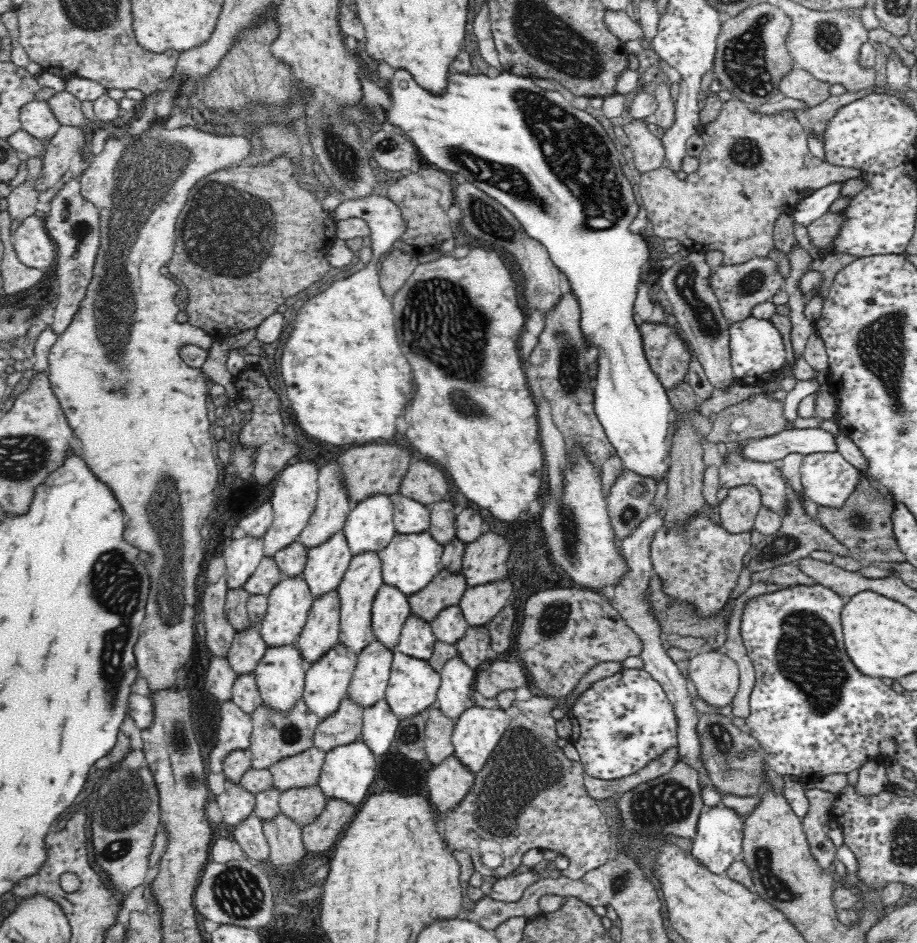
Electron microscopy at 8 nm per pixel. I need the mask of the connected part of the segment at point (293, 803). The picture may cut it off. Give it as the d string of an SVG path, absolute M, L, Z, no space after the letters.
M319 783L304 788L288 788L279 796L281 812L300 826L314 822L322 814L326 802L327 798Z

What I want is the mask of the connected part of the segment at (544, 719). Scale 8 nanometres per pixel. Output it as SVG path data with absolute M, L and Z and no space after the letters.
M533 693L529 700L515 700L507 715L510 724L504 732L495 751L480 772L475 773L475 781L468 794L454 808L443 813L440 820L444 822L442 837L452 849L471 854L475 870L484 876L500 878L516 872L526 852L535 848L541 852L552 850L558 855L566 856L568 867L563 875L578 880L585 873L606 864L612 852L610 827L600 811L596 799L588 794L584 784L585 770L580 761L565 757L562 748L556 745L557 734L555 718L551 712L556 706L566 706L570 711L579 694L566 697L550 697Z

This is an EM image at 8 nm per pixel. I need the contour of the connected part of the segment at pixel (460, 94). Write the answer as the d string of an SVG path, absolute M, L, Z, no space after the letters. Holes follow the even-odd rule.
M503 71L503 72L502 72L502 73L500 73L500 72L493 72L493 73L491 73L491 74L487 74L487 75L484 75L484 74L480 74L480 76L478 76L478 74L474 74L474 76L472 76L472 74L468 74L468 72L466 72L466 74L462 74L462 73L460 73L460 72L456 72L456 74L452 74L452 80L448 80L448 92L446 92L446 91L444 91L444 94L442 94L442 95L440 95L440 96L432 96L432 92L424 92L424 88L420 88L420 86L418 86L418 84L416 84L416 82L414 82L414 80L412 80L412 76L408 76L408 72L394 72L394 76L392 76L392 80L390 80L390 82L388 82L388 86L386 86L386 90L388 90L388 96L390 96L390 104L389 104L389 108L388 108L388 109L382 109L382 110L384 110L384 112L382 112L382 115L384 115L384 116L394 116L394 118L384 118L384 120L382 120L382 121L383 121L383 122L382 122L382 123L380 123L380 124L379 124L379 125L380 125L380 126L381 126L381 125L382 125L382 126L386 126L386 124L388 124L388 125L389 125L389 126L398 126L398 128L400 128L400 130L402 130L402 133L403 133L403 134L404 134L404 135L405 135L405 136L406 136L406 137L407 137L407 138L408 138L408 139L409 139L409 140L410 140L410 141L411 141L411 142L412 142L412 143L413 143L413 144L414 144L414 145L415 145L415 147L416 147L416 148L417 148L417 150L418 150L418 152L420 152L420 153L421 153L421 155L422 155L422 156L423 156L423 157L424 157L424 158L425 158L425 159L426 159L426 160L427 160L427 161L428 161L428 162L429 162L429 164L432 164L432 166L433 166L433 167L434 167L434 168L438 168L438 169L440 169L440 170L441 170L441 171L445 171L445 172L446 172L446 173L447 173L447 174L450 174L450 175L453 175L453 176L454 176L454 175L455 175L455 174L457 174L457 173L460 173L460 172L462 172L462 176L464 176L464 178L465 178L465 179L466 179L466 181L468 181L468 182L469 182L469 183L472 183L472 184L473 184L473 185L474 185L474 186L475 186L475 187L476 187L476 188L478 188L478 189L480 189L480 190L482 190L482 191L484 191L484 192L485 192L485 193L486 193L486 195L488 195L488 196L490 196L490 197L492 197L492 198L494 198L494 199L495 199L495 200L496 200L496 201L497 201L497 202L498 202L498 203L499 203L499 204L502 204L502 206L504 206L504 208L506 208L506 209L507 209L507 210L508 210L508 211L509 211L509 212L510 212L510 213L511 213L511 214L512 214L512 215L513 215L513 216L514 216L514 217L515 217L515 218L516 218L516 219L518 219L518 222L520 222L520 224L521 224L521 225L522 225L522 228L523 228L523 229L524 229L524 230L525 230L525 231L526 231L526 232L527 232L527 233L528 233L528 236L530 236L530 237L532 237L532 238L534 238L534 240L538 240L538 242L541 242L541 243L542 243L542 245L544 245L544 246L545 246L545 247L546 247L546 248L547 248L547 251L548 251L548 252L549 252L549 255L550 255L550 258L551 258L551 259L552 259L552 262L553 262L553 263L554 263L554 265L556 265L556 268L558 268L558 269L559 269L559 270L560 270L560 274L561 274L561 273L562 273L562 274L564 274L564 275L565 275L565 276L566 276L566 279L567 279L567 280L568 280L568 283L569 283L569 285L570 285L570 292L572 292L572 293L574 293L574 295L575 295L575 297L576 297L576 300L578 300L578 301L579 301L579 307L580 307L580 329L582 329L582 332L583 332L583 334L584 334L584 335L586 335L586 336L587 336L587 339L588 339L588 340L589 340L589 341L591 341L591 343L592 343L592 344L593 344L593 345L595 345L595 346L596 346L596 348L598 348L598 349L599 349L599 350L600 350L600 353L599 353L599 365L600 365L600 368L599 368L599 371L598 371L598 372L596 372L596 388L595 388L595 391L594 391L594 392L592 392L592 393L594 393L594 410L595 410L595 411L596 411L596 416L597 416L597 417L598 417L598 420L599 420L599 421L600 421L600 424L601 424L601 425L602 425L602 426L603 426L603 429L604 429L604 430L605 430L605 433L606 433L606 434L607 434L607 437L608 437L608 438L609 438L609 439L610 439L610 444L612 444L612 446L613 446L613 447L614 447L614 450L615 450L615 452L616 452L616 453L617 453L617 455L618 455L618 456L619 456L619 457L620 457L620 458L621 458L621 461L622 461L622 462L623 462L623 465L624 465L624 466L625 466L625 468L627 468L627 469L628 469L628 470L629 470L629 471L632 471L632 472L636 472L636 474L637 474L637 475L642 475L642 476L645 476L645 478L650 478L650 479L654 479L654 480L655 480L655 482L656 482L656 483L657 483L657 484L658 484L658 482L659 482L659 481L660 481L660 480L661 480L661 479L662 479L662 478L663 478L663 477L664 477L664 476L667 476L667 472L668 472L668 468L669 468L669 465L668 465L668 458L669 458L669 455L670 455L670 443L669 443L669 441L668 441L668 440L667 440L667 439L668 439L668 432L669 432L669 431L670 431L670 426L671 426L671 421L670 421L670 419L671 419L671 417L670 417L670 416L672 416L672 412L671 412L671 411L672 411L672 410L673 410L673 409L674 409L674 408L673 408L673 405L672 405L672 404L671 404L671 401L670 401L670 400L669 400L669 396L668 396L668 395L667 395L667 389L665 389L665 388L664 388L664 385L663 385L663 384L662 384L662 383L661 383L661 382L660 382L660 379L659 379L659 378L658 378L658 377L657 377L657 374L656 374L656 373L655 373L655 372L654 372L654 371L653 371L653 370L652 370L652 369L651 369L651 366L650 366L650 365L649 365L649 362L648 362L648 361L647 361L647 358L646 358L646 356L645 356L645 353L644 353L644 350L645 350L645 349L644 349L644 345L643 345L643 340L642 340L642 335L641 335L641 332L640 332L640 331L639 331L639 326L638 326L638 325L637 325L637 324L636 324L636 322L635 322L635 321L634 321L634 314L635 314L635 312L634 312L634 309L633 309L633 306L634 306L634 303L635 303L635 298L636 298L636 297L637 297L637 292L638 292L638 285L639 285L639 283L640 283L640 282L642 282L642 281L643 281L643 280L642 280L642 277L643 277L643 275L644 275L644 274L647 274L647 277L648 277L648 274L649 274L649 273L650 273L650 271L651 271L651 270L652 270L652 267L651 267L651 265L650 265L650 261L651 261L651 260L652 260L652 259L650 259L650 253L649 253L649 249L648 249L648 242L647 242L647 239L646 239L646 238L645 238L645 237L644 237L644 236L643 236L643 235L642 235L642 232L633 232L633 231L630 231L630 229L629 229L629 228L630 228L630 224L632 224L632 221L633 221L633 220L634 220L634 219L635 219L635 218L636 218L636 217L637 217L637 216L638 216L638 214L639 214L639 212L640 212L640 207L639 207L639 205L638 205L638 202L637 202L637 201L636 201L636 197L634 197L634 189L633 189L633 187L632 187L632 184L631 184L631 183L630 183L630 181L628 181L628 178L627 178L627 177L626 177L626 176L625 176L625 175L624 175L624 173L623 173L623 172L622 172L622 169L621 169L621 168L620 168L620 152L618 152L618 150L616 150L616 146L614 146L614 142L612 142L612 140L610 140L610 138L608 138L608 134L606 134L606 130L604 130L604 128L603 128L603 126L602 126L602 124L600 124L600 122L598 122L598 120L596 120L596 119L595 119L595 117L594 117L594 116L593 116L593 115L589 115L589 114L588 114L588 113L586 113L586 111L584 111L584 110L583 110L583 108L582 108L582 107L581 107L581 106L580 106L580 105L579 105L579 104L575 104L575 105L571 105L571 104L570 104L570 103L568 103L568 100L566 100L566 98L564 98L564 96L562 96L562 94L561 94L561 93L560 93L560 92L557 92L557 91L554 91L554 90L544 90L544 88L541 88L541 87L540 87L540 86L537 86L537 84L536 84L536 83L534 83L534 80L533 80L533 79L531 79L531 78L530 78L530 77L522 77L522 76L519 76L519 75L514 75L514 74L510 74L510 73L508 73L508 72L505 72L505 71ZM546 104L548 104L548 106L552 106L552 108L554 108L554 110L556 110L556 112L560 112L560 134L546 134L546 132L548 132L548 126L546 126Z

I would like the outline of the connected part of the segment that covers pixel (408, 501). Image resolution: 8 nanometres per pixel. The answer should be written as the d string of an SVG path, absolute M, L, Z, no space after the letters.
M400 492L389 495L394 505L393 523L402 535L412 535L429 530L430 513L425 505Z

